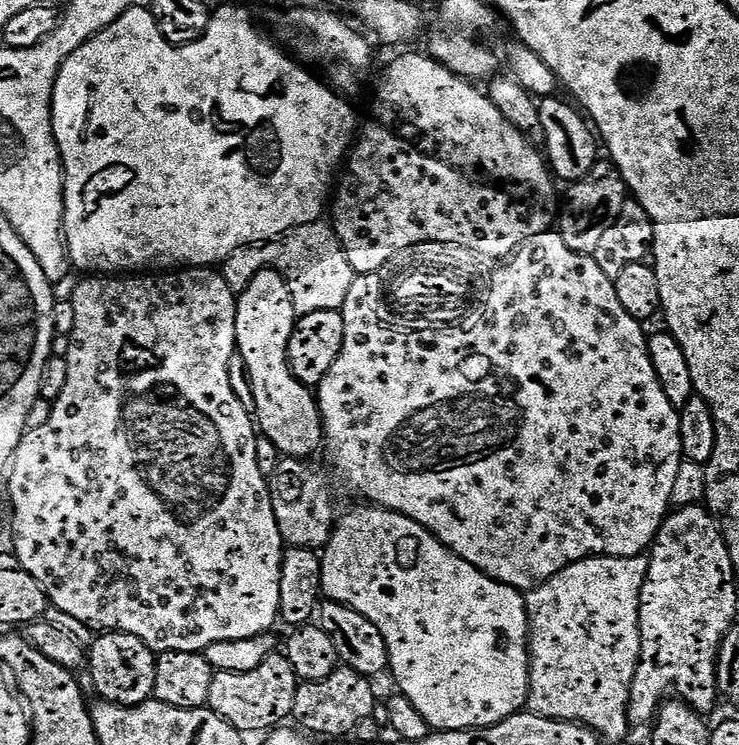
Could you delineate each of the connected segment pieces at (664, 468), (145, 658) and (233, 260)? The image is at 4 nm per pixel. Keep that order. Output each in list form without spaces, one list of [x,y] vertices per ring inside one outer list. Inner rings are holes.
[[[556,230],[538,234],[516,249],[499,265],[493,286],[504,288],[504,292],[500,292],[504,300],[512,300],[512,296],[524,300],[524,328],[496,328],[496,352],[487,352],[492,348],[492,344],[488,344],[488,340],[492,340],[492,336],[488,336],[488,328],[492,328],[492,294],[486,292],[482,302],[475,305],[475,315],[463,327],[434,329],[420,326],[420,336],[396,336],[396,348],[388,348],[388,352],[396,352],[396,368],[348,368],[344,360],[336,360],[334,366],[330,366],[330,374],[326,374],[318,386],[322,440],[328,446],[329,462],[348,483],[349,490],[365,496],[369,505],[389,508],[418,522],[451,552],[486,573],[491,580],[511,588],[536,588],[554,574],[566,570],[566,566],[589,556],[645,555],[656,541],[664,517],[669,515],[674,477],[684,460],[680,414],[670,398],[666,398],[658,374],[654,374],[645,325],[622,310],[613,277],[602,274],[602,266],[598,266],[591,256],[570,250]],[[516,268],[524,272],[520,280],[516,280]],[[396,426],[400,426],[400,430],[396,430],[400,436],[396,436],[394,442],[388,442],[388,468],[384,468],[382,444]]]
[[[106,632],[97,637],[92,648],[90,644],[90,651],[86,656],[86,672],[92,675],[92,684],[97,692],[95,695],[111,704],[120,704],[123,708],[144,704],[153,699],[157,653],[125,632]]]
[[[328,222],[307,224],[289,232],[279,242],[269,242],[259,250],[230,256],[222,265],[222,275],[230,290],[239,294],[251,282],[252,275],[264,268],[275,268],[283,276],[297,317],[314,314],[318,310],[340,310],[358,275],[350,266],[340,240]]]

